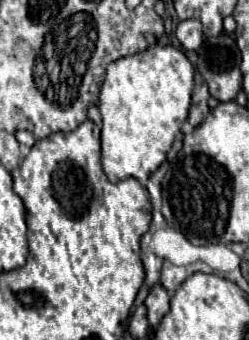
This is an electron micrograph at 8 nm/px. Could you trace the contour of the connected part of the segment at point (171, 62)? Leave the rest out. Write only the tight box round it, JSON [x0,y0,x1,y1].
[99,45,193,183]

